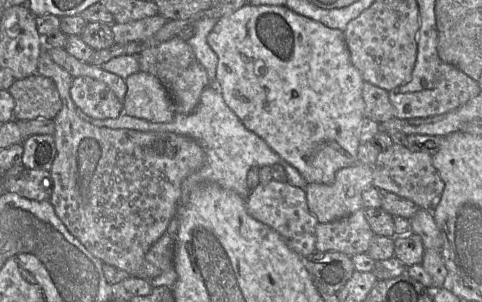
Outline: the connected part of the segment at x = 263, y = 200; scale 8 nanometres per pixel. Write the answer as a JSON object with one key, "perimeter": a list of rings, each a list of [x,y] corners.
{"perimeter":[[[271,180],[265,185],[259,184],[246,199],[248,213],[256,220],[271,227],[279,233],[288,246],[300,255],[303,259],[310,258],[316,251],[316,234],[315,227],[319,223],[308,209],[306,193],[299,187],[292,186],[288,183]]]}

